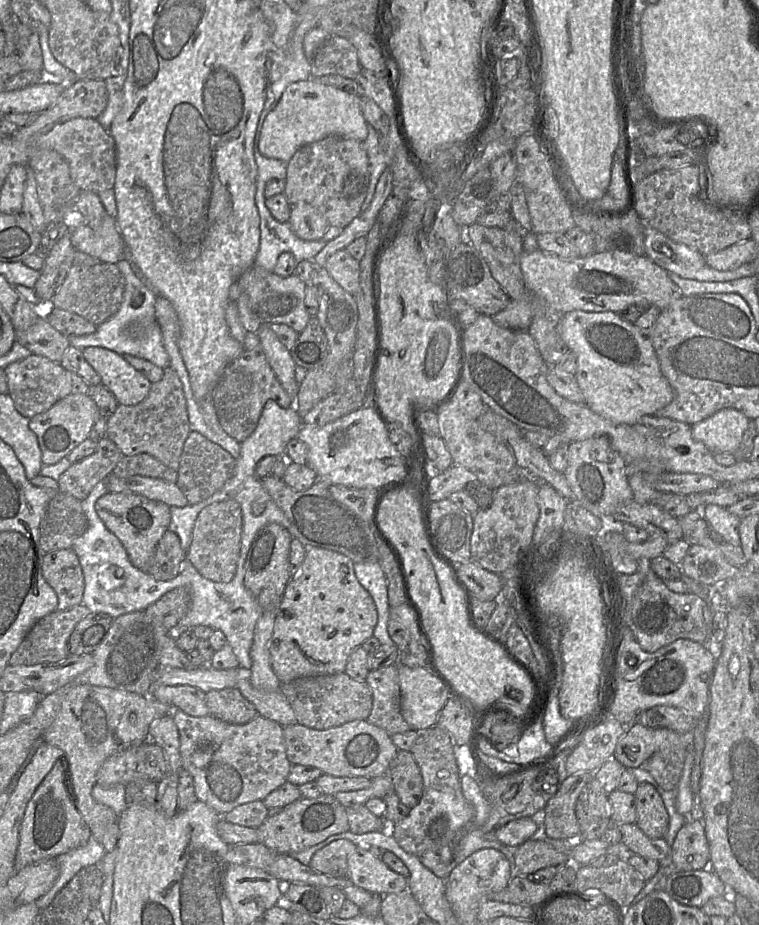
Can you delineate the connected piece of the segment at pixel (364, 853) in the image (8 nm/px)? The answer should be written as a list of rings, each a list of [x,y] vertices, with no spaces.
[[[356,847],[349,855],[347,867],[352,884],[372,894],[384,896],[408,889],[407,878],[391,870],[370,849]]]

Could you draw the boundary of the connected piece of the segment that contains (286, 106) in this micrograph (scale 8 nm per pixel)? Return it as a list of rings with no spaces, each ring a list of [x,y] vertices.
[[[309,79],[289,84],[276,107],[265,118],[260,153],[286,164],[301,147],[329,136],[364,142],[368,134],[367,122],[360,107],[360,97]]]

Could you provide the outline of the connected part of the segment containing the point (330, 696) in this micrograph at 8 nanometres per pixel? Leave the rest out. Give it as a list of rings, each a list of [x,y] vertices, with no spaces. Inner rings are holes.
[[[345,672],[300,677],[281,683],[280,690],[294,711],[297,723],[324,730],[354,720],[367,720],[372,709],[372,692],[366,681],[357,681]]]

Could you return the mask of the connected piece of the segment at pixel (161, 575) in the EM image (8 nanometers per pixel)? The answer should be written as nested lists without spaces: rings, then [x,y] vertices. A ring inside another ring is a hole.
[[[167,530],[156,546],[147,573],[156,581],[170,581],[178,575],[184,559],[178,536]]]

